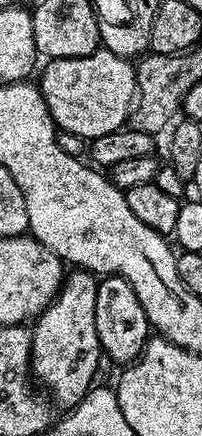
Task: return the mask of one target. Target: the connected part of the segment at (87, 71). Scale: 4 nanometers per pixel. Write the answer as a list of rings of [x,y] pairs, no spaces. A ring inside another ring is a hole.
[[[103,49],[92,51],[86,57],[70,57],[69,59],[48,59],[39,72],[38,86],[46,105],[50,109],[50,117],[61,131],[69,131],[85,141],[102,137],[106,133],[114,133],[128,122],[128,112],[136,98],[136,69],[129,60],[118,57]]]

